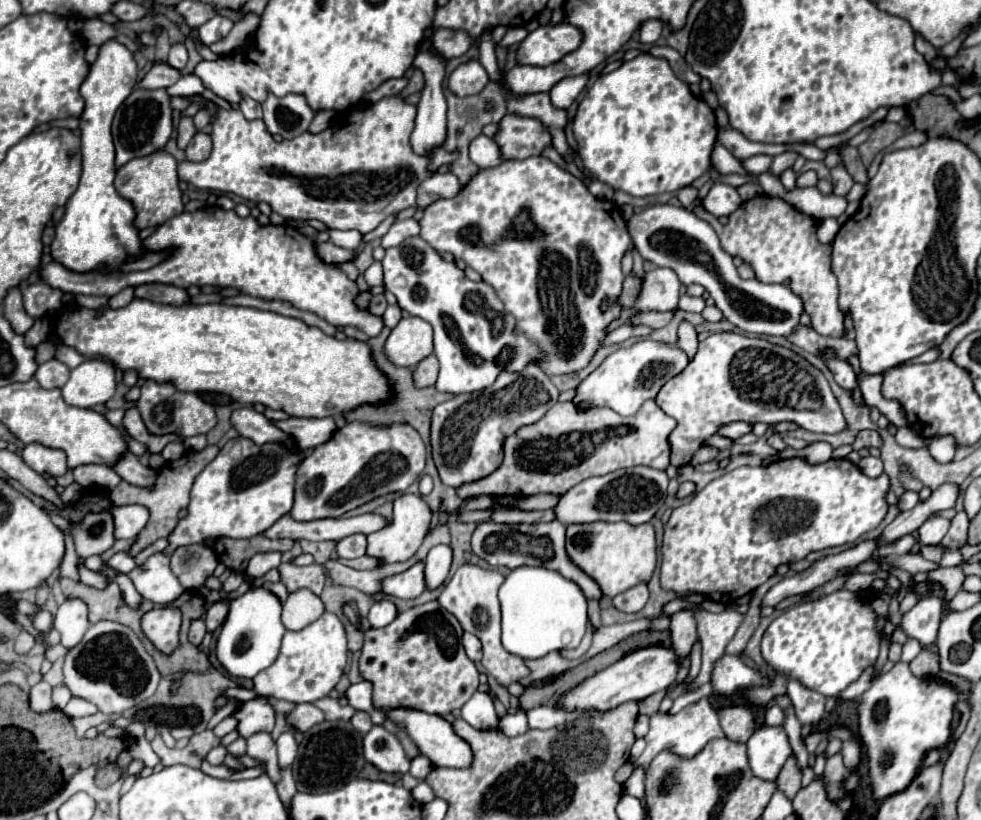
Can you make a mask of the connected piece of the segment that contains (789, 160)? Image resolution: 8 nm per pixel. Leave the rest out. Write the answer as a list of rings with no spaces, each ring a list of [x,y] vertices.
[[[784,151],[784,153],[776,155],[774,161],[772,161],[772,167],[770,167],[770,173],[772,173],[772,175],[780,175],[784,169],[788,169],[788,167],[794,165],[796,157],[798,157],[796,151]]]

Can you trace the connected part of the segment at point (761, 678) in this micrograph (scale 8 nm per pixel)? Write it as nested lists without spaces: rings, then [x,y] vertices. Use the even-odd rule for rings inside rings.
[[[724,655],[716,663],[714,673],[712,673],[714,691],[722,695],[732,695],[734,691],[742,687],[756,687],[756,685],[766,685],[766,683],[768,683],[768,677],[744,665],[738,655]]]

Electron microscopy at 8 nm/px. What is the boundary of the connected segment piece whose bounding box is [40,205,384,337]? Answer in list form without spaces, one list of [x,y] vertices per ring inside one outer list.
[[[218,205],[198,209],[194,213],[180,213],[168,219],[158,231],[144,239],[148,249],[166,249],[174,247],[174,255],[164,263],[148,271],[132,273],[74,273],[64,269],[60,263],[48,263],[40,267],[40,279],[64,293],[74,295],[106,295],[112,297],[128,285],[142,283],[166,283],[176,287],[190,285],[220,285],[236,287],[246,295],[262,299],[282,299],[292,303],[298,309],[312,311],[318,317],[326,319],[330,325],[346,327],[354,325],[362,329],[368,337],[378,337],[384,329],[380,317],[374,317],[366,311],[360,311],[354,305],[358,287],[352,279],[346,277],[338,267],[326,265],[314,251],[314,241],[302,235],[296,227],[290,225],[260,225],[254,217],[238,217],[234,211],[226,211]]]

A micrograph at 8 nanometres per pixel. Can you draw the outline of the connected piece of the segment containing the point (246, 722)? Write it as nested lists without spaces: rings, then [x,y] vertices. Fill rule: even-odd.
[[[256,697],[250,701],[244,701],[234,713],[232,717],[238,721],[236,731],[240,733],[240,737],[248,739],[254,733],[266,731],[272,733],[274,729],[274,721],[276,721],[276,711],[270,705],[268,697]]]

